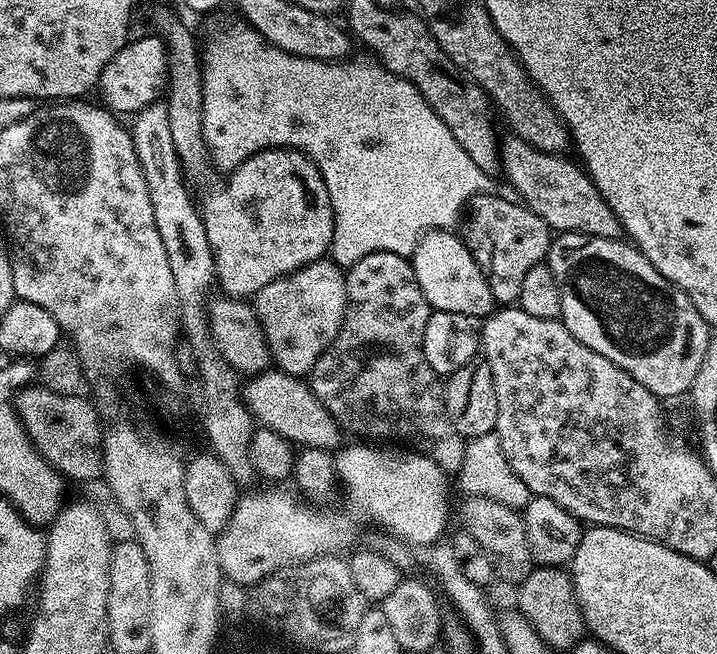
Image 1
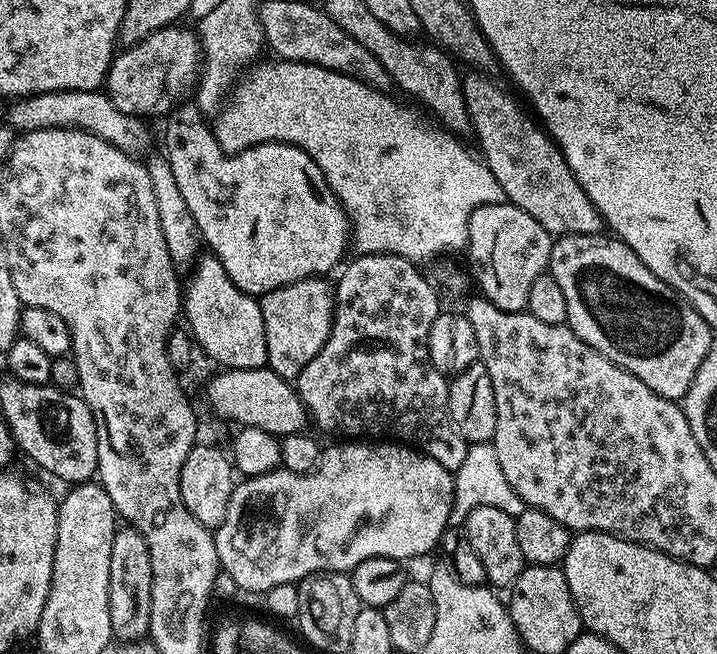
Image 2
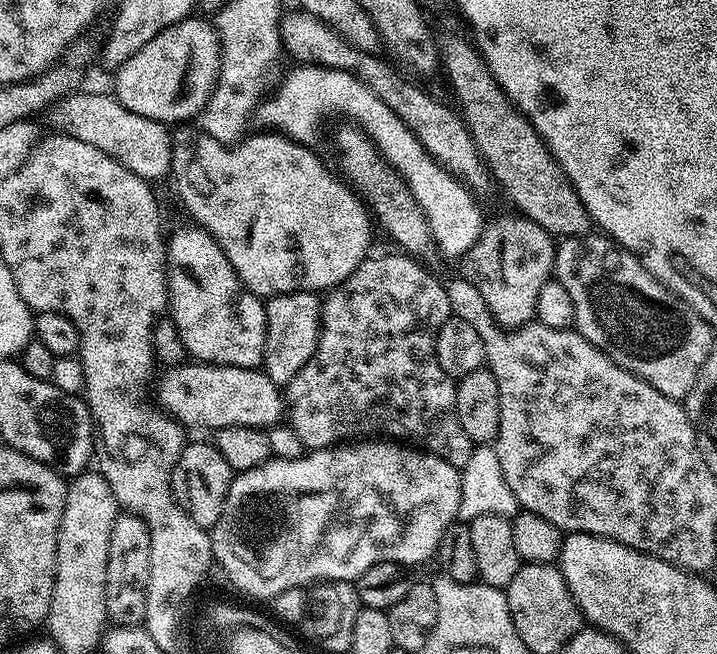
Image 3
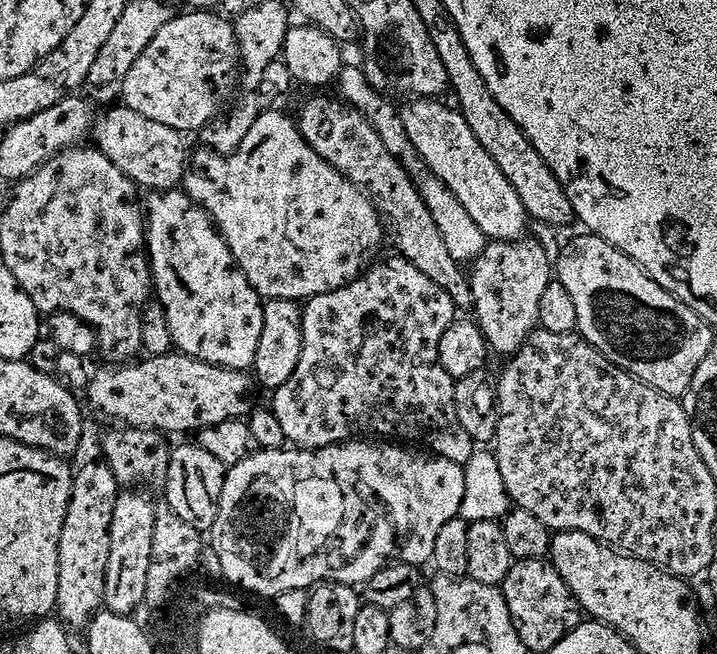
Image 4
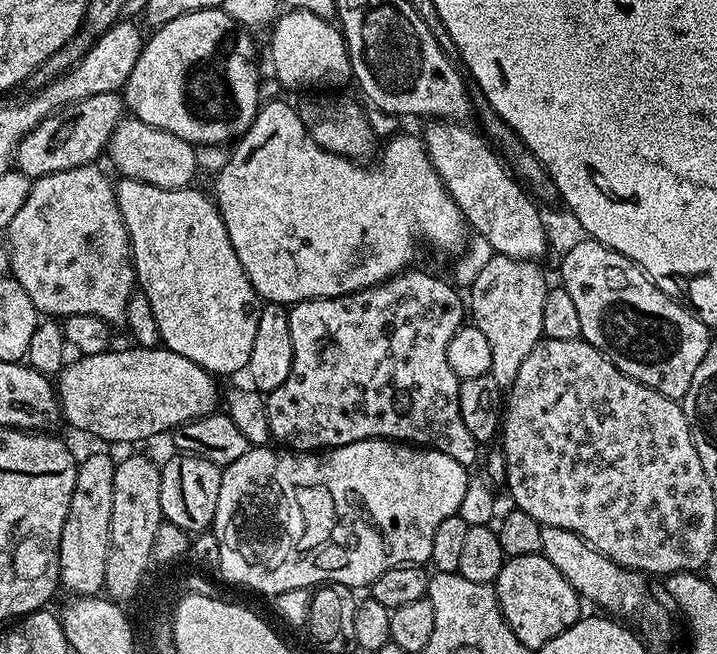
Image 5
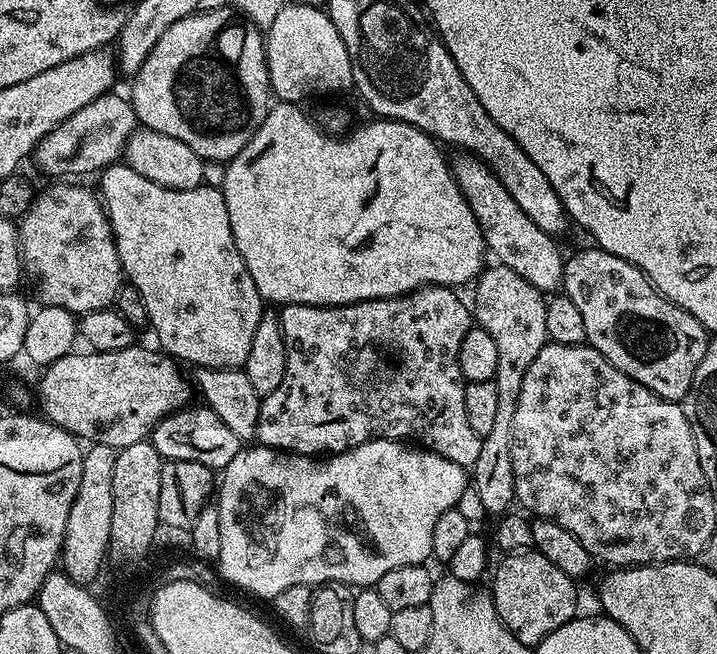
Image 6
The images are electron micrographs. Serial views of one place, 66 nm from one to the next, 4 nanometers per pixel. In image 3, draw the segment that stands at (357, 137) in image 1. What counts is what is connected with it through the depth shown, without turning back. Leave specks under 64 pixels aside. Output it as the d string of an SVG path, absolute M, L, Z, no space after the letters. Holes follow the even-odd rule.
M296 66L277 86L276 93L269 100L260 100L254 120L260 123L261 129L275 130L282 136L289 136L291 140L311 145L324 116L344 116L340 118L361 128L375 142L376 148L384 155L386 162L394 166L424 211L439 255L463 258L474 242L478 242L486 216L480 213L476 205L477 197L426 151L422 142L414 138L406 122L402 122L402 118L398 118L398 114L394 114L394 110L390 110L390 106L386 106L378 94L370 91L355 72L319 66Z

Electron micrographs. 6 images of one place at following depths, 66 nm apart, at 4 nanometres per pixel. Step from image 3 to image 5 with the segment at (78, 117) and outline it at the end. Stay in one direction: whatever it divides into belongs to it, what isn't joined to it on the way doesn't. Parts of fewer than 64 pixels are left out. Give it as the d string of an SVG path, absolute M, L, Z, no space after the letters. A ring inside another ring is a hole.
M135 118L121 120L110 138L106 156L107 159L112 159L112 164L121 172L121 177L146 182L150 186L166 190L187 188L195 181L192 179L198 176L193 144L178 138L178 134L158 130Z

